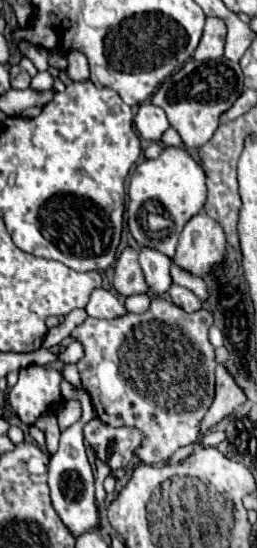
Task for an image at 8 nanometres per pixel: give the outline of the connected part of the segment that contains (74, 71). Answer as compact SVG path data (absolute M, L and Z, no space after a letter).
M78 48L70 50L66 54L66 58L68 58L68 68L66 68L68 76L72 80L78 80L78 82L80 80L88 80L88 58Z

